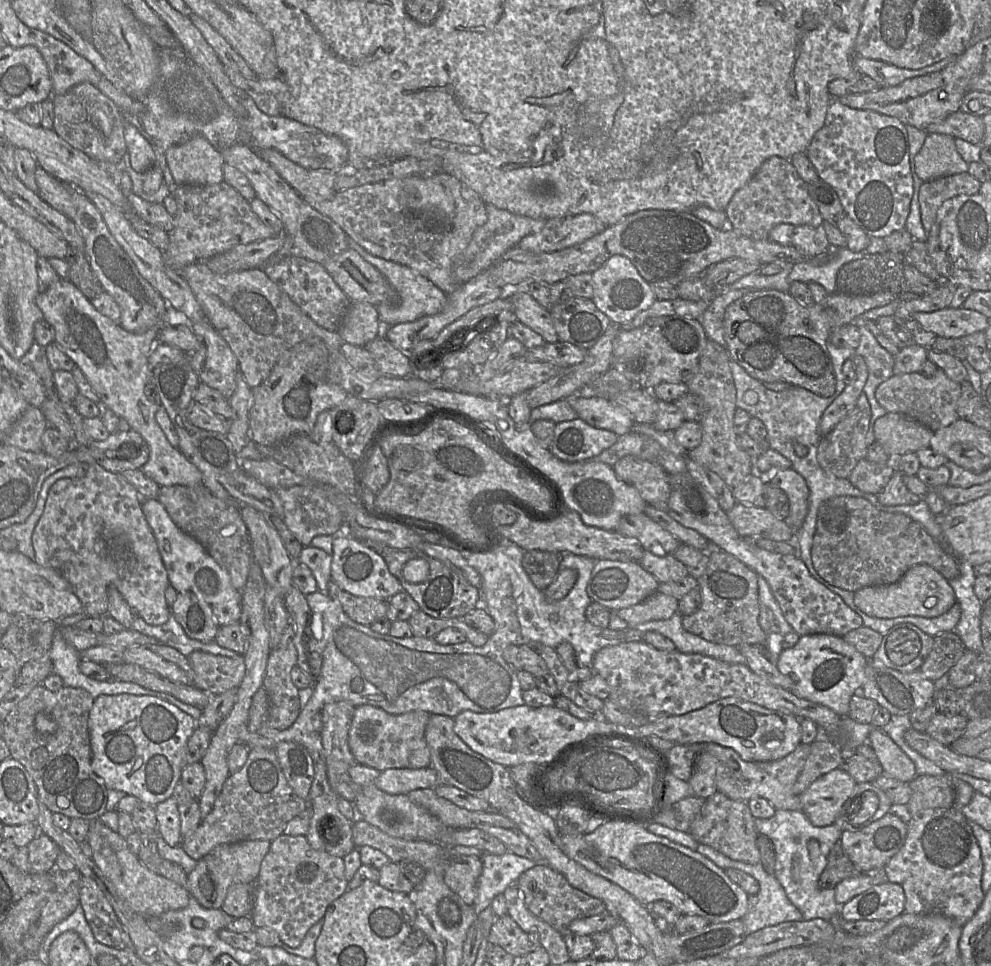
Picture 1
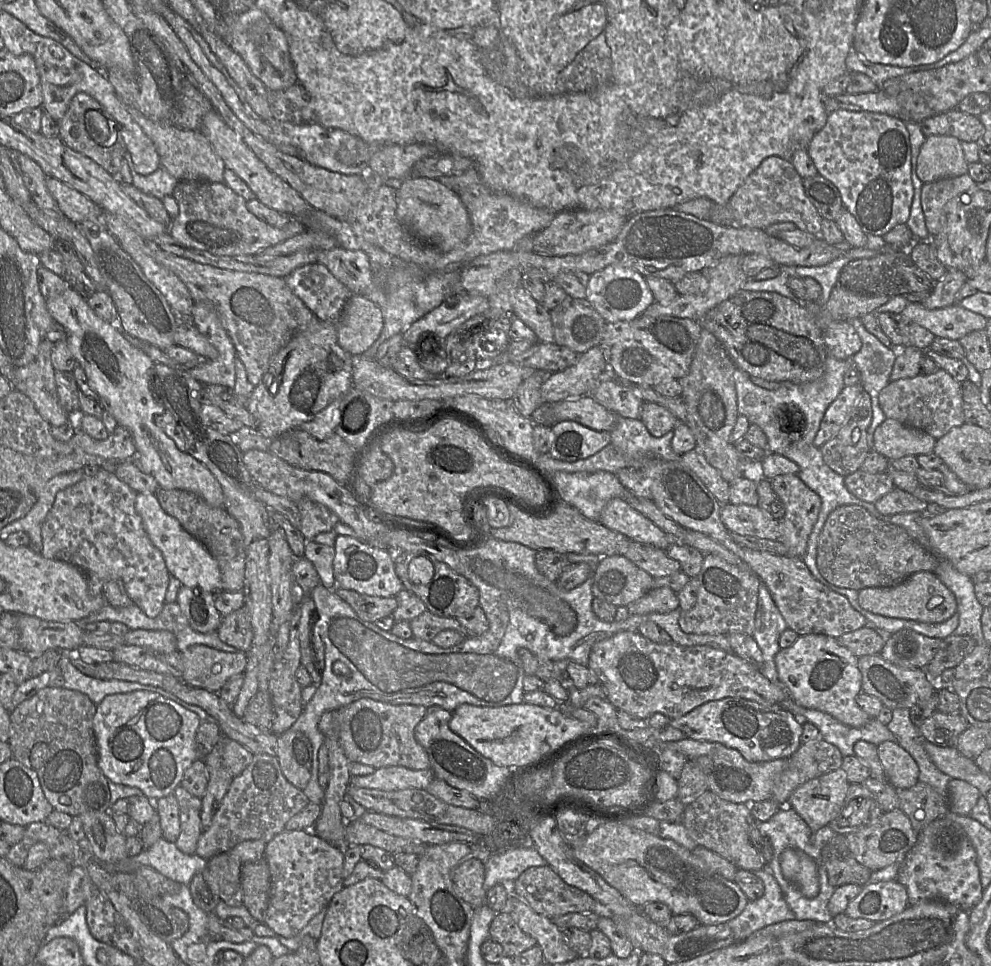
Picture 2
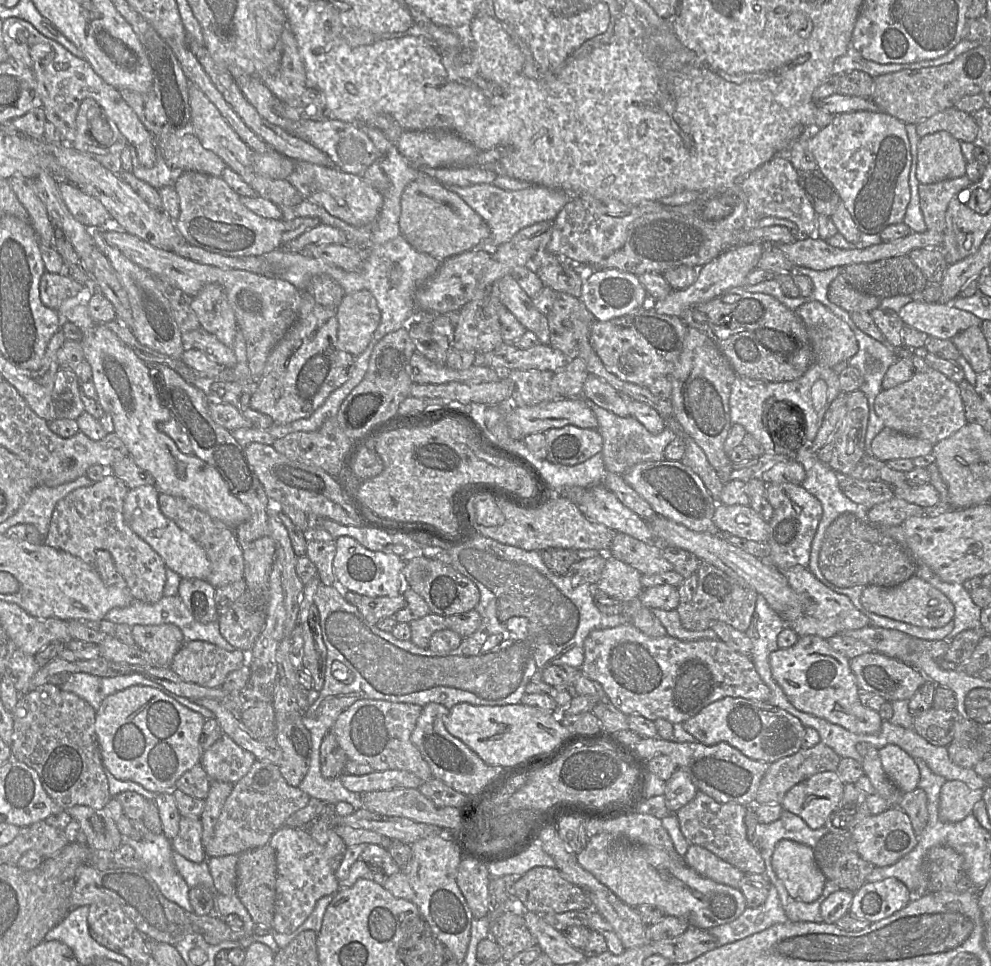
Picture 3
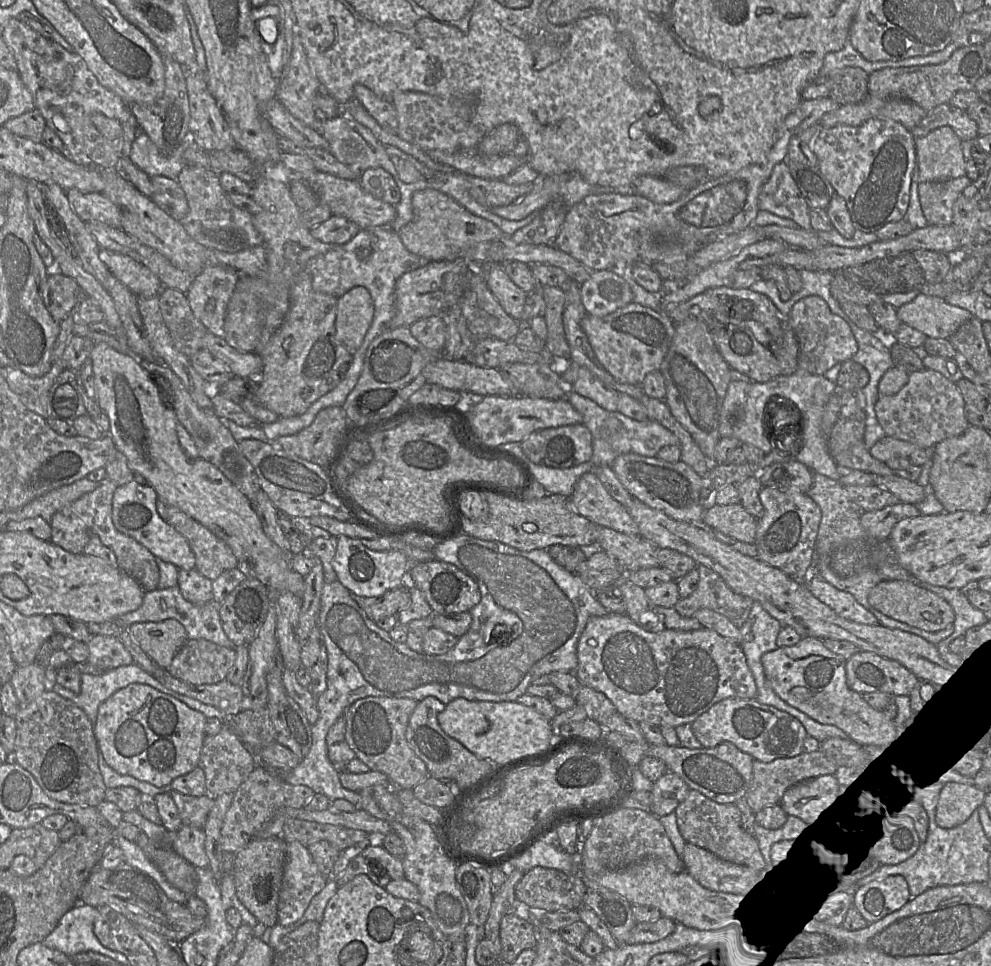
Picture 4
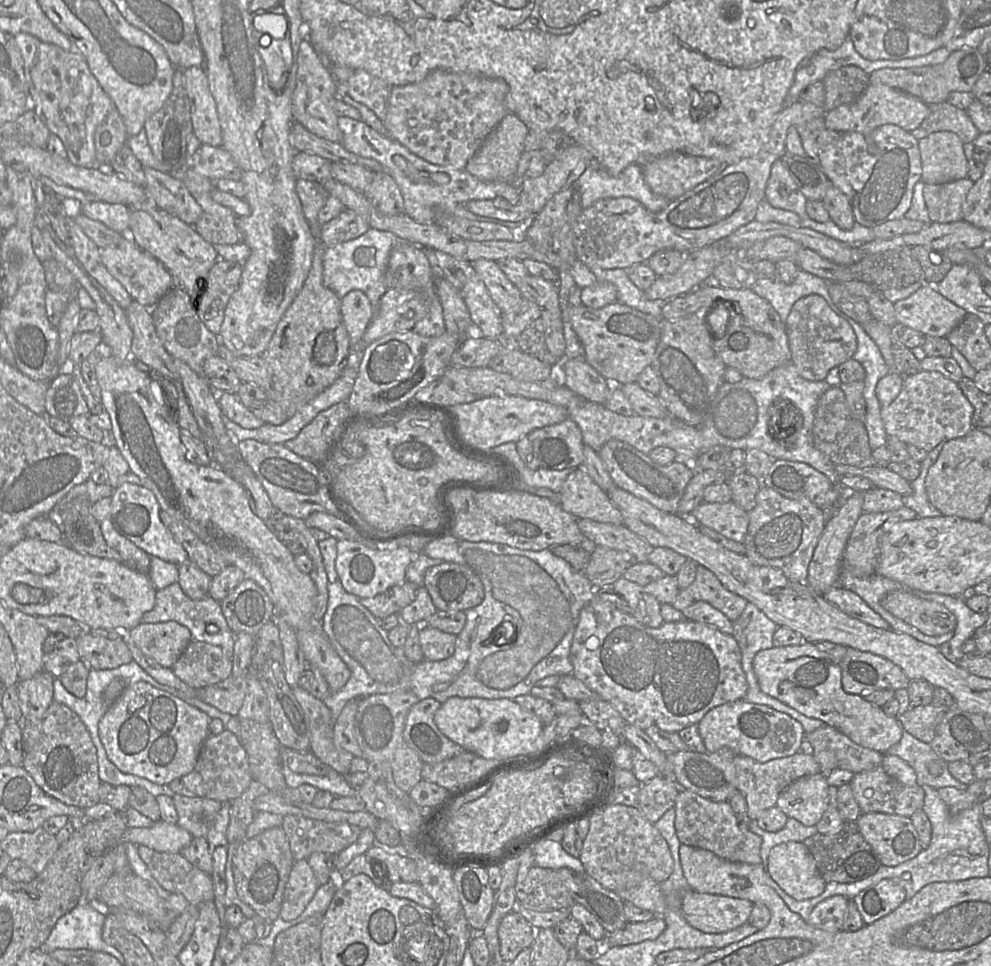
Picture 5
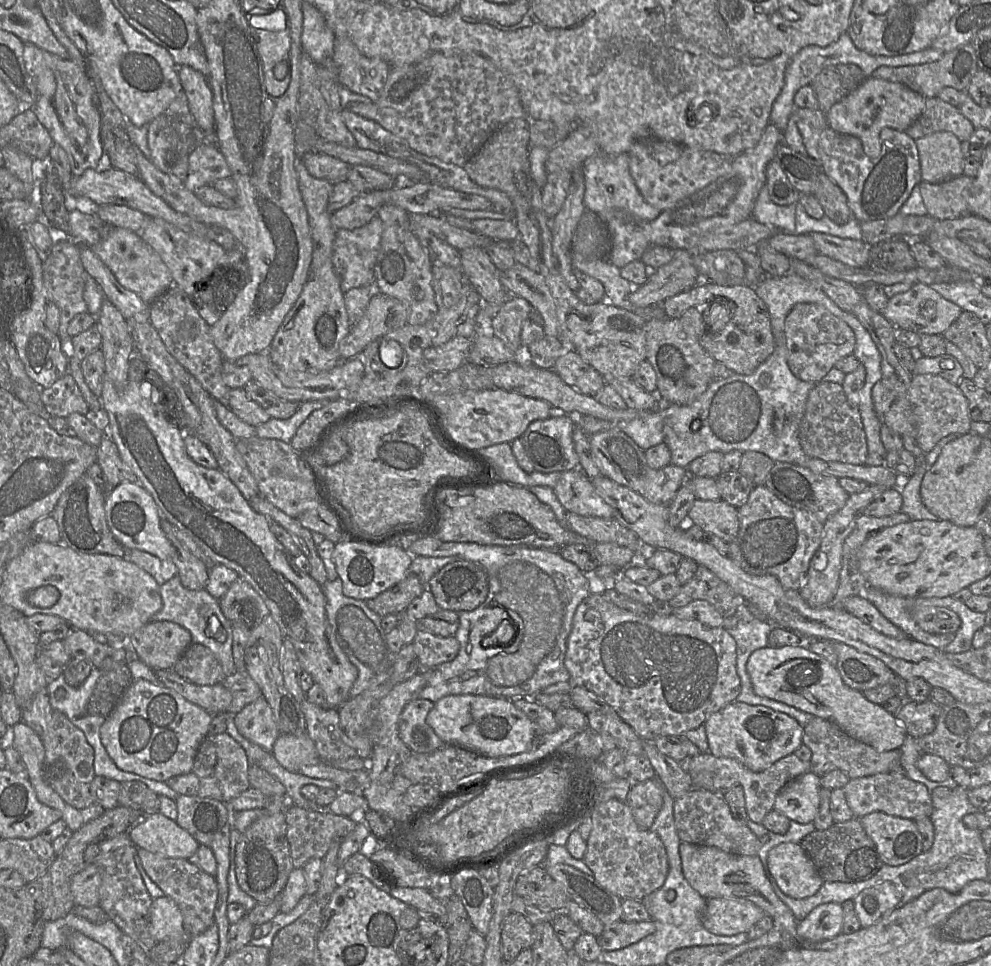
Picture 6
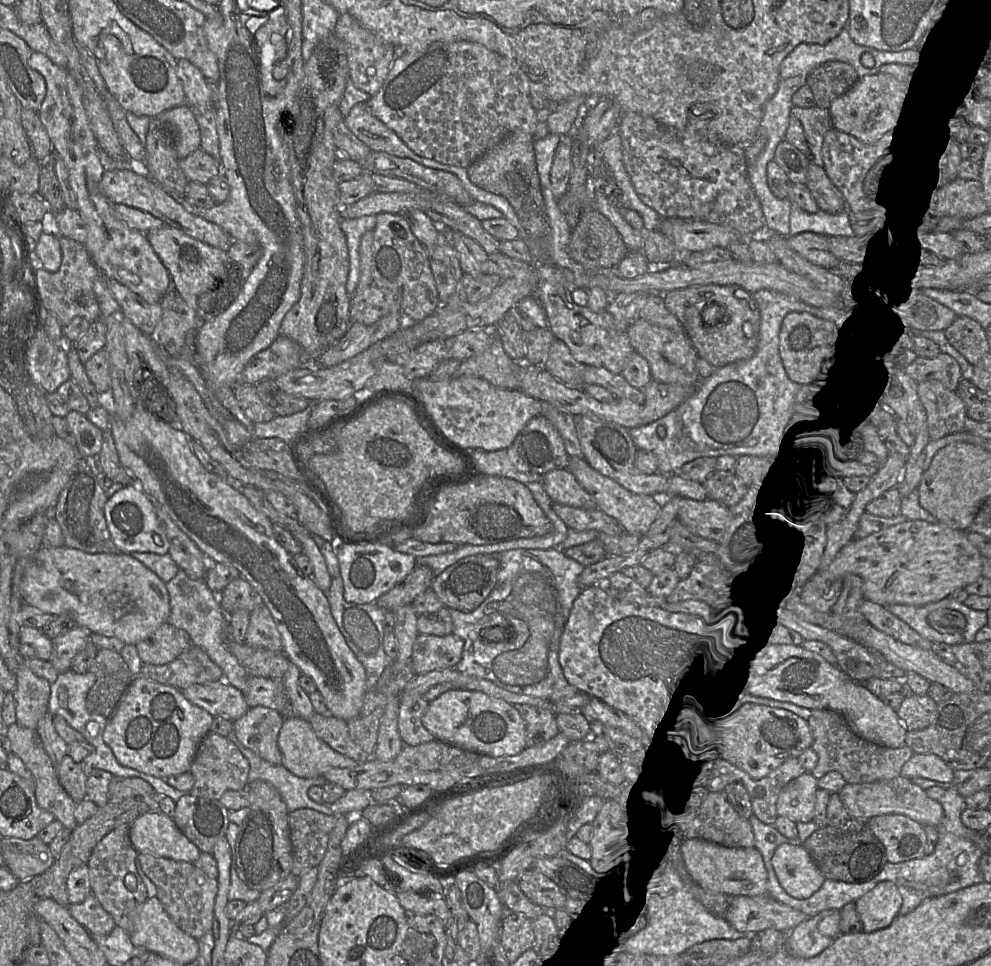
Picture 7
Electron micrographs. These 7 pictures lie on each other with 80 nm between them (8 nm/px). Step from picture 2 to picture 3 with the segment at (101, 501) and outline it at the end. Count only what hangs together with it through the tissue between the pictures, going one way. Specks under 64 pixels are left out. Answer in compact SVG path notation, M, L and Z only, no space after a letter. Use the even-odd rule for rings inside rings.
M109 471L93 485L73 490L57 502L44 544L78 557L89 565L94 565L97 550L108 551L133 598L156 603L163 597L166 566L161 557L125 524L122 510L128 490Z

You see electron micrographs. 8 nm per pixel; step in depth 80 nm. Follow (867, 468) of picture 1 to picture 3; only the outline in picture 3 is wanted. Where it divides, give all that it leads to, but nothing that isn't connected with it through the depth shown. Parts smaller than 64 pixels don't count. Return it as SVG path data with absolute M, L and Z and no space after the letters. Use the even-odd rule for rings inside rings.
M840 476L840 488L850 500L867 509L894 497L893 487L879 479L863 481L850 476Z

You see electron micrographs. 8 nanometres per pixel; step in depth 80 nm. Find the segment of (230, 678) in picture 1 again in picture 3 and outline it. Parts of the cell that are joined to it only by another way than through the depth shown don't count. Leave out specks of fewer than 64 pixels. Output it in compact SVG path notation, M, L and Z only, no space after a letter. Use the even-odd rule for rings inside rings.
M194 640L182 645L170 668L186 682L218 688L231 672L246 664L247 659L241 650L228 652L212 643Z

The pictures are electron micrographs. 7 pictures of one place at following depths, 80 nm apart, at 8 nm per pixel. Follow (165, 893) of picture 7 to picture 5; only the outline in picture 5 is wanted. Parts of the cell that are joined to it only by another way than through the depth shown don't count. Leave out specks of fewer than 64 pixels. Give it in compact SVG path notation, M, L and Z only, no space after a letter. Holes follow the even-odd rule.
M137 845L138 853L152 876L166 891L178 893L191 905L214 901L211 876L191 864L180 853L164 853Z

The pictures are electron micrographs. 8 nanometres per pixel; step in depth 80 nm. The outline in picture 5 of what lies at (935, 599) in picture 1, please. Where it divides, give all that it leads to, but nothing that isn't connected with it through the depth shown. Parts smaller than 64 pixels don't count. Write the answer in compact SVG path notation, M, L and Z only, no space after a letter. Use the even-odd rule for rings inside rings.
M889 592L880 603L893 616L929 636L954 631L957 625L955 615L944 605L907 592Z

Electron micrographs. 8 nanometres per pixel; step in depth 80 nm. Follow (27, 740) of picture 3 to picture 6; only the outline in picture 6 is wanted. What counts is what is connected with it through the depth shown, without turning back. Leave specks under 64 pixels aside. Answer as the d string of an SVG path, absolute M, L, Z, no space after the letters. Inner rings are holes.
M53 710L42 743L45 750L43 763L43 778L45 782L66 803L78 810L94 804L95 798L91 793L91 784L96 776L94 749L88 743L83 731L77 728L64 713Z

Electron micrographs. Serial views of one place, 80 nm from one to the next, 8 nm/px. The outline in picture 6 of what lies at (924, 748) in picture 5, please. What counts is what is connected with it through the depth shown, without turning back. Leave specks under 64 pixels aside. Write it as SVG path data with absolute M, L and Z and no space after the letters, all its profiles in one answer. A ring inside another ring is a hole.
M906 735L902 746L899 748L899 751L900 765L903 768L906 776L915 782L925 785L930 792L937 787L947 787L951 790L959 787L952 776L949 776L944 781L935 782L929 780L923 775L923 773L917 768L917 762L923 753L917 744L917 740L911 735Z

